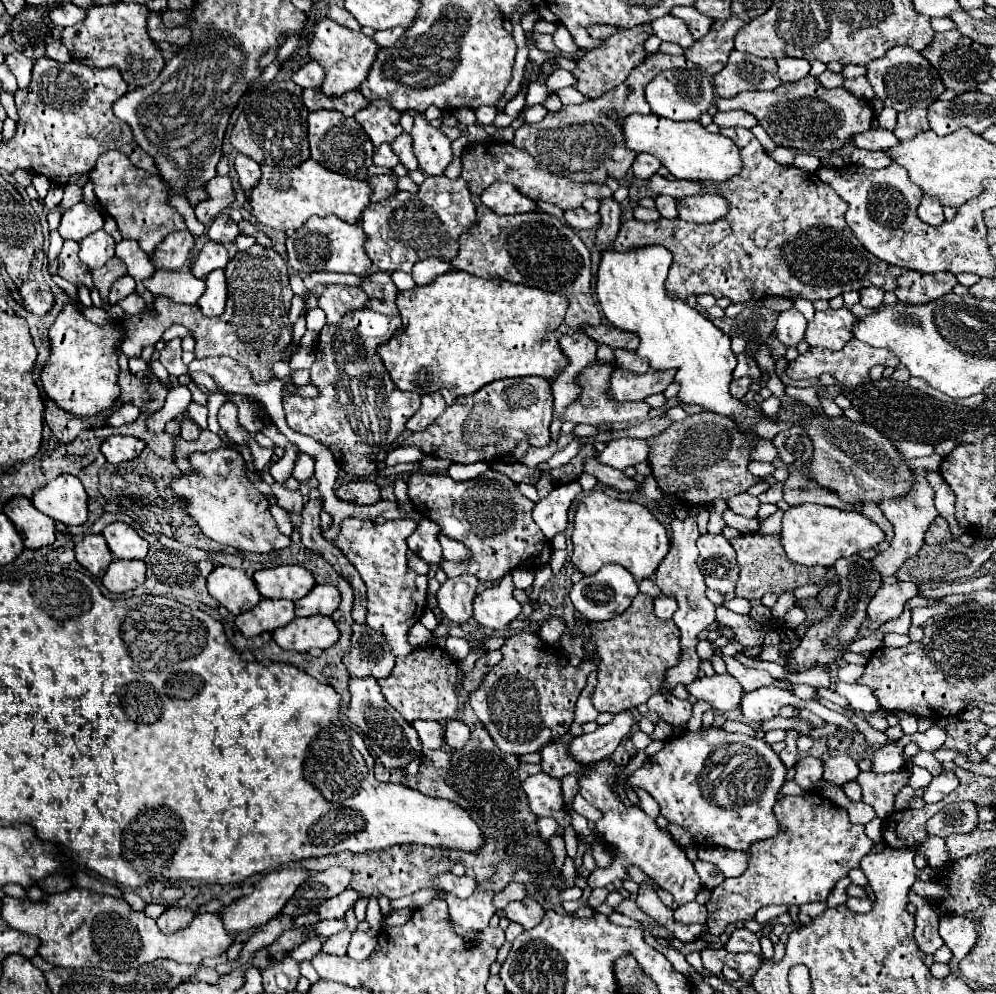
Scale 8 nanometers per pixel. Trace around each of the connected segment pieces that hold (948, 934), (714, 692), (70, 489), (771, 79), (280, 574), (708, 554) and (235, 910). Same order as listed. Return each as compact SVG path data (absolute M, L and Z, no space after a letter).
M942 915L940 917L940 937L954 953L954 957L950 961L952 975L962 977L958 965L974 949L974 945L978 943L978 935L980 935L980 925L976 923L976 919L960 917L960 915Z
M712 675L712 677L702 677L686 685L688 693L694 695L696 699L708 701L714 709L718 711L730 711L740 705L742 699L742 687L732 675Z
M62 473L42 489L36 489L32 503L38 511L64 525L82 525L88 519L88 495L78 477Z
M732 49L728 65L714 75L714 89L720 97L734 97L742 91L770 91L782 85L774 59L762 59Z
M286 565L286 567L256 571L254 581L262 597L290 599L290 601L298 601L300 597L308 595L310 589L314 589L316 585L314 575L300 565Z
M704 533L698 539L698 567L704 571L704 581L710 589L728 597L734 593L738 579L736 553L724 535Z
M284 867L284 869L278 869L278 871L272 871L272 873L264 875L264 877L256 883L252 895L240 897L240 899L232 901L230 905L222 907L220 917L222 917L224 927L226 927L226 931L230 933L230 937L238 935L240 931L252 929L252 927L262 927L268 919L272 919L274 915L278 915L278 913L284 909L286 901L294 895L294 891L306 881L306 877L308 877L308 871L306 871L306 869L290 869L290 867Z

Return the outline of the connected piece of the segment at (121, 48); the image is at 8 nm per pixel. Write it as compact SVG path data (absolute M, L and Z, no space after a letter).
M124 1L88 7L86 21L80 21L78 25L66 27L62 31L62 43L68 47L70 55L84 65L94 65L100 69L118 67L124 81L132 89L148 85L152 77L162 71L164 57L146 33L146 13L148 9L144 5Z

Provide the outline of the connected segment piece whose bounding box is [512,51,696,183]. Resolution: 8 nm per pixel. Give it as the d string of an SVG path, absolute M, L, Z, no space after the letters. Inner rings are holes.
M662 51L650 53L638 67L634 67L630 71L630 75L626 77L626 81L622 85L614 87L612 91L604 93L602 97L590 99L580 105L562 107L556 113L548 113L540 123L524 123L516 131L512 145L528 149L538 163L548 165L550 171L562 173L564 177L570 177L572 181L604 183L606 177L622 179L622 177L626 177L628 169L632 167L636 153L626 147L624 129L622 129L620 119L626 119L626 115L632 115L632 113L642 113L642 115L652 113L650 105L646 103L646 97L644 97L644 87L660 71L670 69L670 67L694 69L696 65L692 61L688 61L686 55L674 57L674 55L666 55ZM608 111L614 111L616 119L610 119Z

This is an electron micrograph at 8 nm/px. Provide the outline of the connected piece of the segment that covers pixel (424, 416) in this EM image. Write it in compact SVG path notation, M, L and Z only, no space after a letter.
M436 391L436 393L422 395L422 405L420 405L420 409L408 419L406 429L410 429L410 431L422 431L422 429L426 429L428 425L432 425L432 423L442 415L444 409L446 409L444 397L442 397L438 391Z

